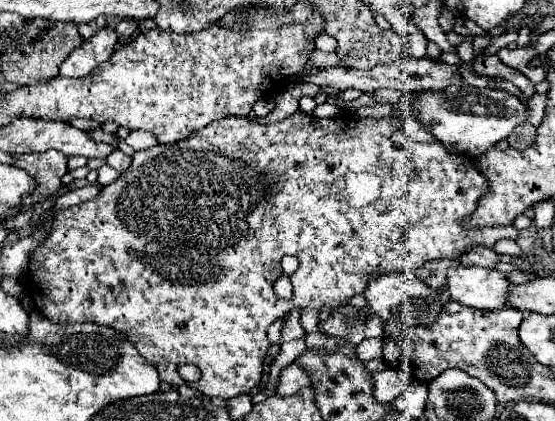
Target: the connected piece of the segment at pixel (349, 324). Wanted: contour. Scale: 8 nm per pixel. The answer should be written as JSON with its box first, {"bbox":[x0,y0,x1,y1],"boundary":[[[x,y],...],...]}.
{"bbox":[319,305,385,345],"boundary":[[[343,305],[337,311],[329,315],[325,323],[319,323],[319,327],[339,339],[345,339],[353,345],[359,345],[363,339],[369,337],[383,337],[385,321],[377,317],[369,307],[365,309],[353,309],[351,305]]]}

